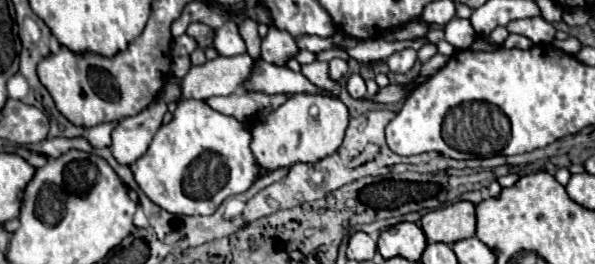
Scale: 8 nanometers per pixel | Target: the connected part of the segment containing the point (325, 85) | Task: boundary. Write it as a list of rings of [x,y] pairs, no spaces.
[[[314,61],[314,63],[308,63],[308,65],[300,65],[300,73],[304,77],[308,77],[314,85],[318,85],[320,89],[326,89],[326,91],[332,91],[332,93],[340,93],[340,87],[336,81],[332,81],[328,77],[328,63],[324,61]]]

